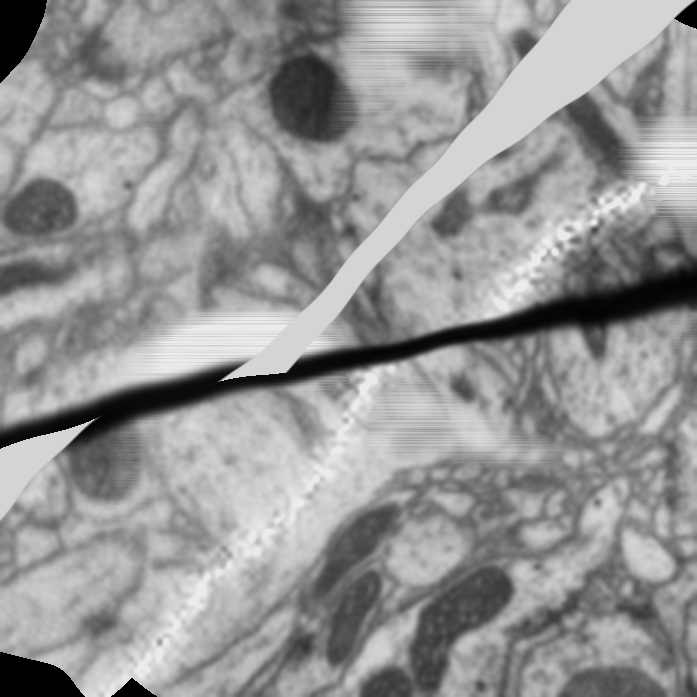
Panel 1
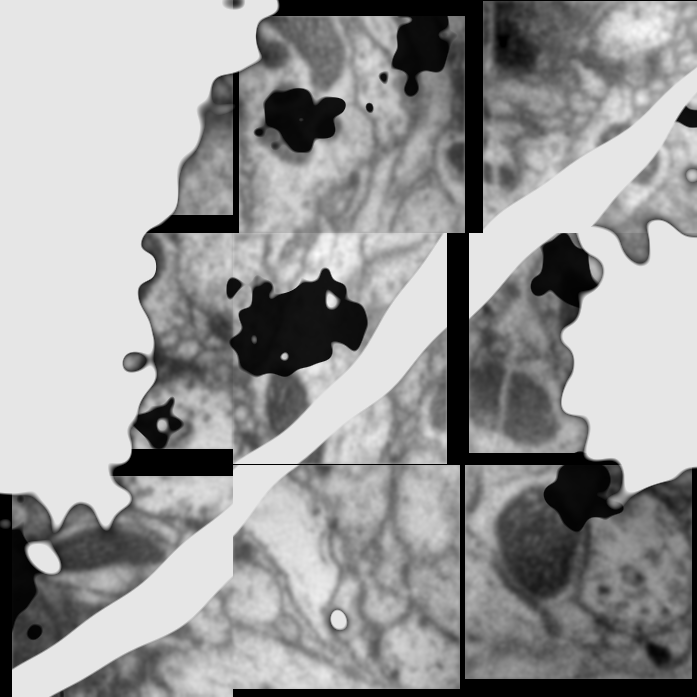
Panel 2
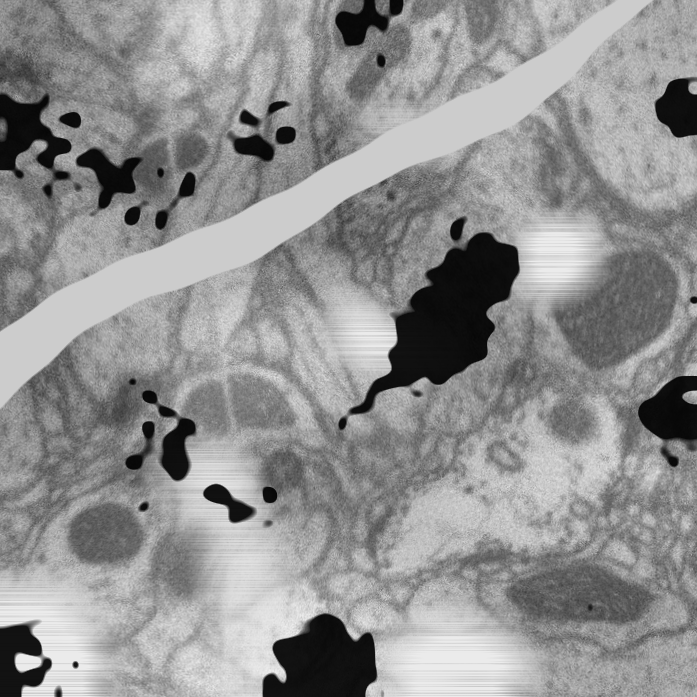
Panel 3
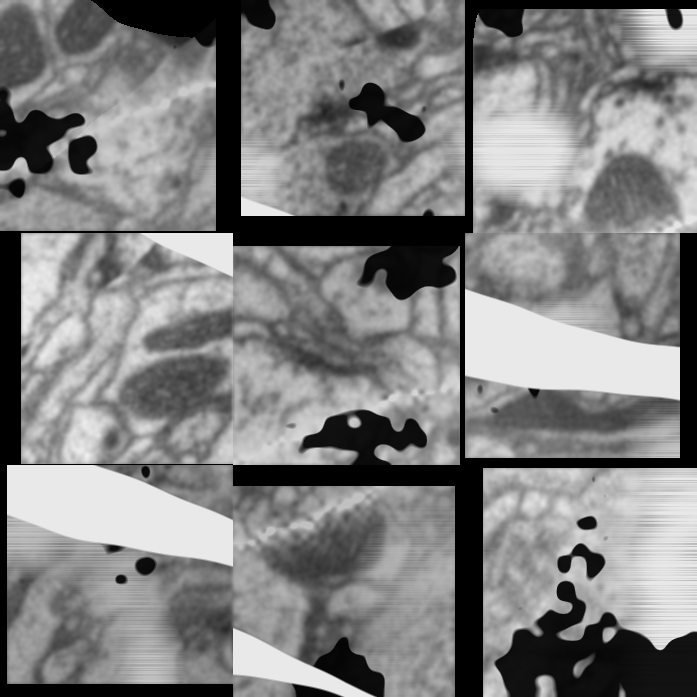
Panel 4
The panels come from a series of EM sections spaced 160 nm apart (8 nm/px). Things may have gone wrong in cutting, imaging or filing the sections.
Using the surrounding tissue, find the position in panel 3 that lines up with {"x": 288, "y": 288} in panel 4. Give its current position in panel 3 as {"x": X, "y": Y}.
{"x": 530, "y": 611}

